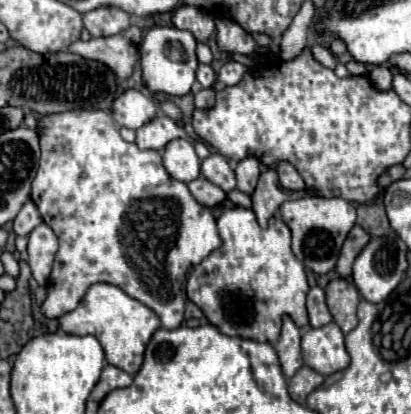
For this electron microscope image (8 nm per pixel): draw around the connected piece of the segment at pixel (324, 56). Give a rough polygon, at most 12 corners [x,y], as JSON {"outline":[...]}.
{"outline":[[322,45],[312,47],[314,55],[324,67],[334,69],[336,59],[330,49]]}

